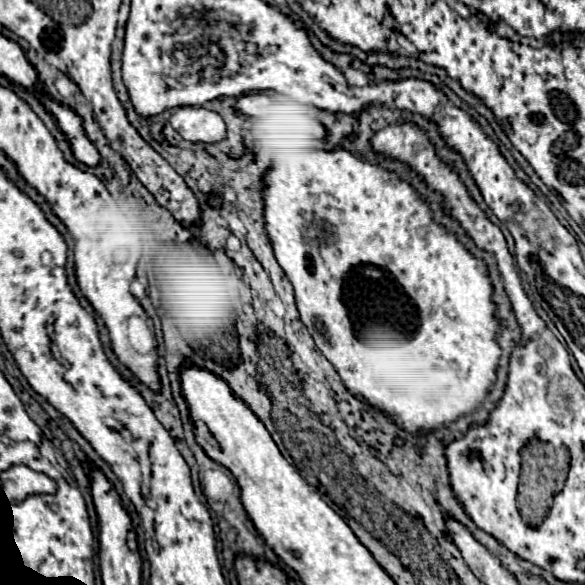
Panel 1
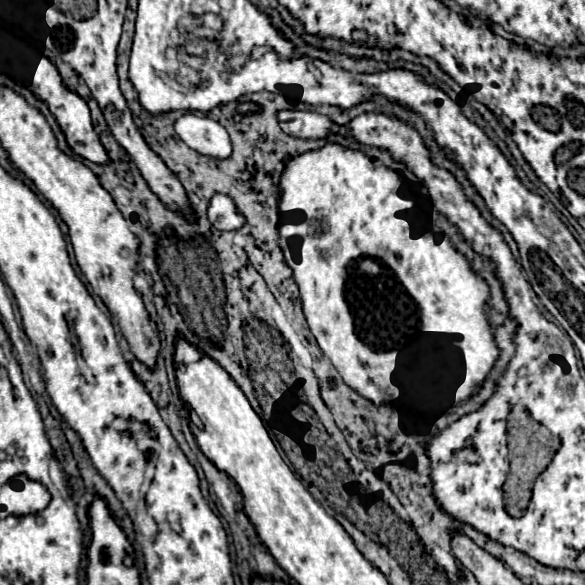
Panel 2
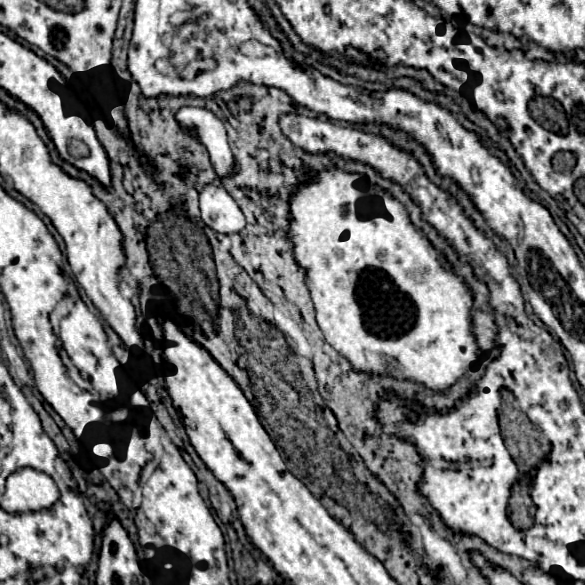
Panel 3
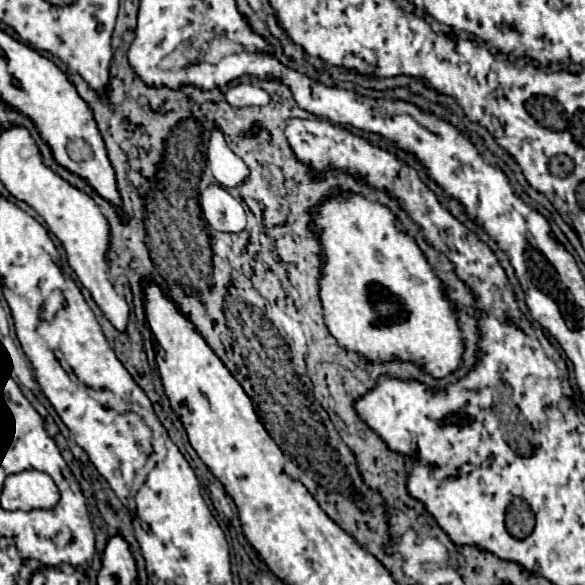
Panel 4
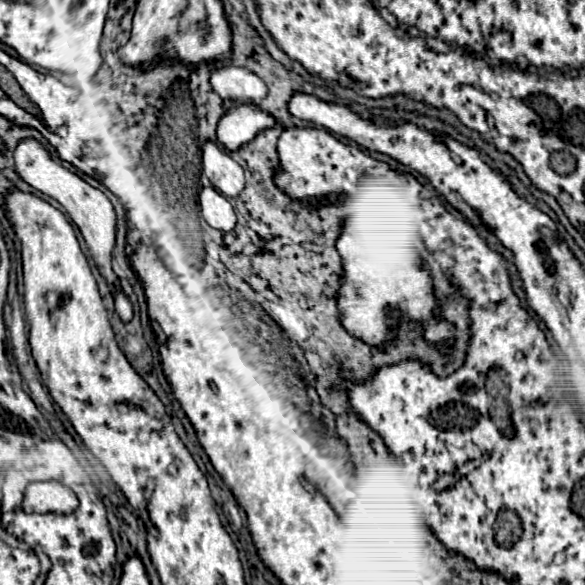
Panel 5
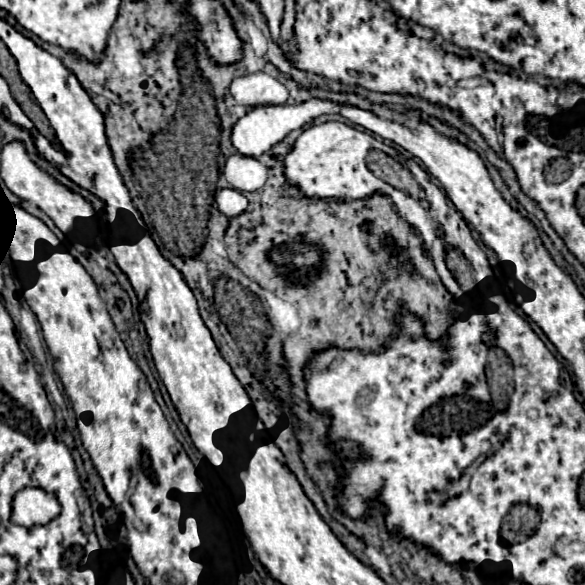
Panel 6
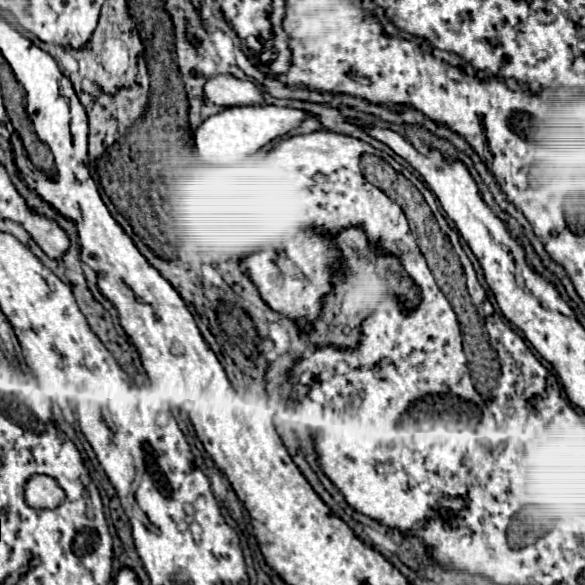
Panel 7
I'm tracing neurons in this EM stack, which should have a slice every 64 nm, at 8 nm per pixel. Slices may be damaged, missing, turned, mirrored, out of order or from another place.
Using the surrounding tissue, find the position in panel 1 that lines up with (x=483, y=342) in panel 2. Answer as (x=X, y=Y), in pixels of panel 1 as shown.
(x=474, y=341)

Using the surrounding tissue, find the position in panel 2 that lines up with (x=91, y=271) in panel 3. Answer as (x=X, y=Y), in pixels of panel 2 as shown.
(x=96, y=264)

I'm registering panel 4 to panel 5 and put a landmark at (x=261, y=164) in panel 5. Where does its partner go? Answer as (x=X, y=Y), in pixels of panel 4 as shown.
(x=270, y=162)

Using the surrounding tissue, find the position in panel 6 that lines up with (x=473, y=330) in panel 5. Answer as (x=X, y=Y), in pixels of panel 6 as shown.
(x=471, y=327)

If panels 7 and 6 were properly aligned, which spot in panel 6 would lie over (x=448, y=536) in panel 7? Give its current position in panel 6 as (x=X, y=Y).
(x=434, y=543)

